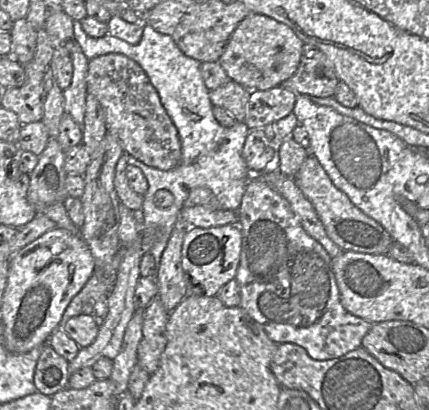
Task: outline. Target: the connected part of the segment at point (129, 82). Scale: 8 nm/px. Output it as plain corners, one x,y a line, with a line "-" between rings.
109,53
90,59
87,67
87,93
92,94
101,104
109,131
120,140
124,153
129,154
147,166
169,171
181,163
181,142
177,128
161,103
159,94
147,74
134,60
119,53

